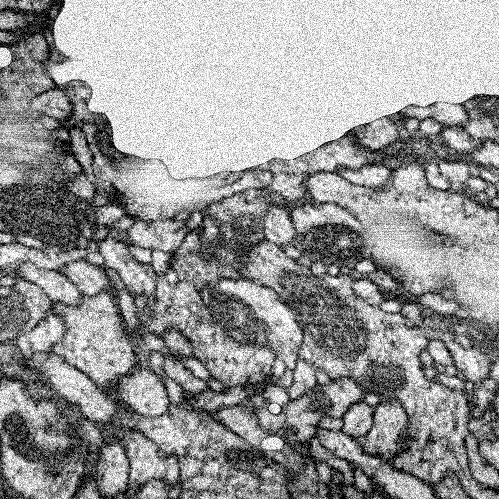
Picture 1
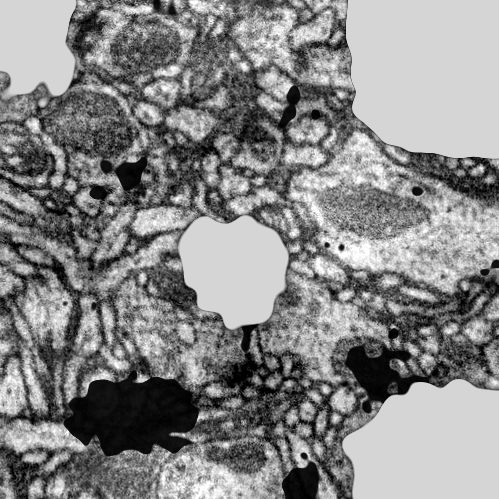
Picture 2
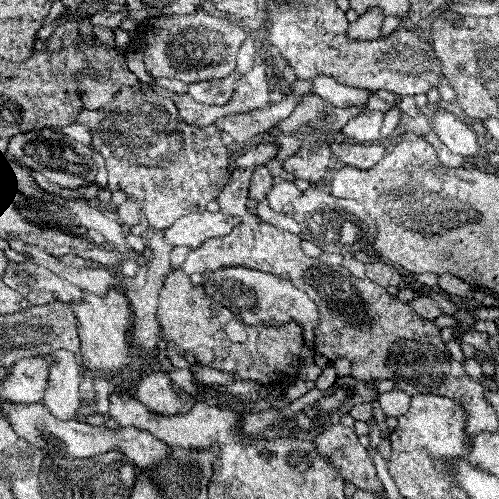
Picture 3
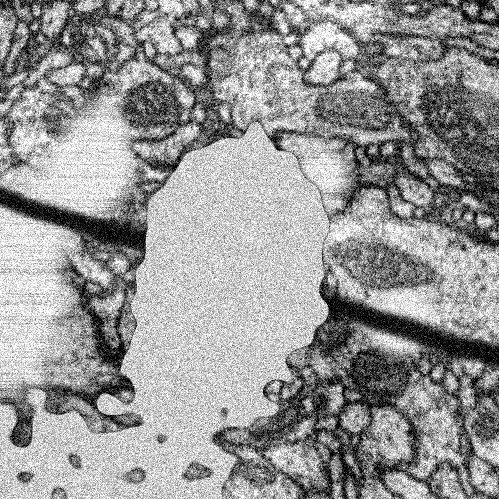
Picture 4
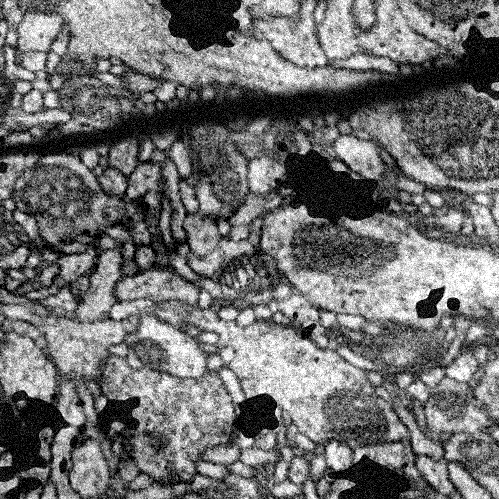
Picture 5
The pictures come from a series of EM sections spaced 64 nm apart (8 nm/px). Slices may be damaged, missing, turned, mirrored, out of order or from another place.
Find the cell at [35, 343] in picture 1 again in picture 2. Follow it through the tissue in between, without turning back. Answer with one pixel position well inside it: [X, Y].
[9, 396]

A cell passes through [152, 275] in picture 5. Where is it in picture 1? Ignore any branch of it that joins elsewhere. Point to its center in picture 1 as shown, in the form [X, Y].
[169, 235]

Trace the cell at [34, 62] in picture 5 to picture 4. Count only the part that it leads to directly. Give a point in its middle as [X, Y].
[90, 4]

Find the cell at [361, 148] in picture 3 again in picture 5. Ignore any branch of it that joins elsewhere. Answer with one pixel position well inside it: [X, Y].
[252, 207]

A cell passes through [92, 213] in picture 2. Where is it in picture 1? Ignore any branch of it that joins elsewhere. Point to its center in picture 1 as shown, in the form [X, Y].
[106, 216]

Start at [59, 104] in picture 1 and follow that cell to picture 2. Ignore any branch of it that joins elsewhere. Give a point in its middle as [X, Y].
[106, 143]

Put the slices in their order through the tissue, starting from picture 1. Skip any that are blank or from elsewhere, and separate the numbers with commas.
1, 4, 3, 2, 5

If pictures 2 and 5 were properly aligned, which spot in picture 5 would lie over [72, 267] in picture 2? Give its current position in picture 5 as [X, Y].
[51, 338]

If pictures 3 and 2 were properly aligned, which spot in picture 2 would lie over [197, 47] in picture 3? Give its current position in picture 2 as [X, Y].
[150, 42]

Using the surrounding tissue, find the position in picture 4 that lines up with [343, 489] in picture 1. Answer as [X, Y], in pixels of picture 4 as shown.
[343, 491]

